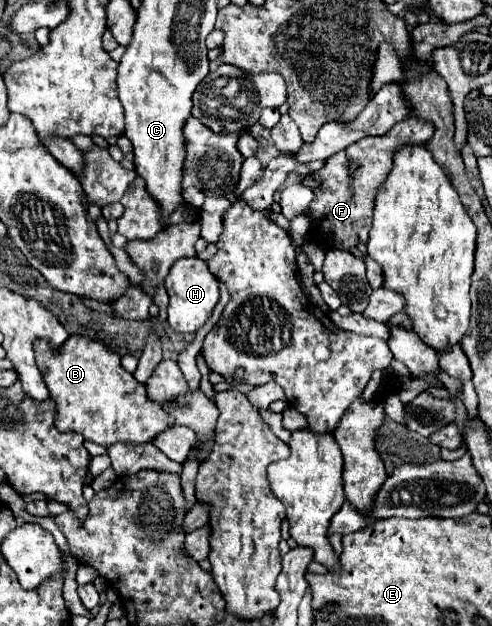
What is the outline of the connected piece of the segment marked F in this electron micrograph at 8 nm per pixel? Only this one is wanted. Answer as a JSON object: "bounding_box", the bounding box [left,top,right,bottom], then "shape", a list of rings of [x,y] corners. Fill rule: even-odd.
{"bounding_box":[309,117,431,251],"shape":[[[407,117],[385,135],[363,137],[345,151],[331,155],[325,161],[325,167],[311,173],[311,179],[317,179],[319,189],[309,205],[309,241],[321,247],[331,245],[335,249],[347,251],[351,251],[359,243],[367,243],[373,223],[373,199],[377,197],[379,187],[383,187],[389,171],[393,169],[395,151],[407,145],[421,145],[431,135],[431,123],[419,121],[417,117]],[[349,163],[357,163],[357,171],[349,173]]]}

